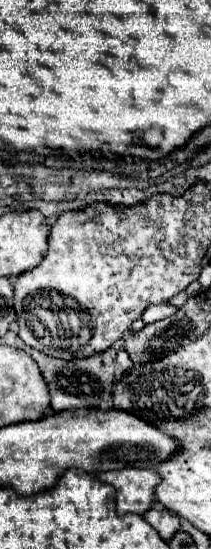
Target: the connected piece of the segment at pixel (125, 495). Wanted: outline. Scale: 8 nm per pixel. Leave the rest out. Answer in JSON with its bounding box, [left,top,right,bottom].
[98,468,160,514]

